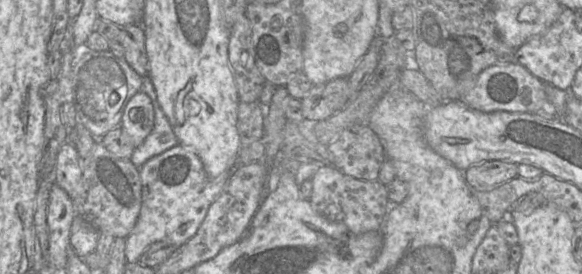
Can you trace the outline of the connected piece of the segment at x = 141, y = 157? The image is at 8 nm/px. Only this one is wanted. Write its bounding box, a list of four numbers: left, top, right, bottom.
[130,77,179,168]

